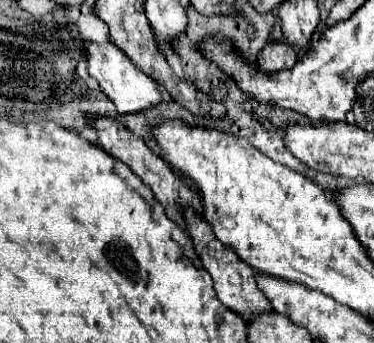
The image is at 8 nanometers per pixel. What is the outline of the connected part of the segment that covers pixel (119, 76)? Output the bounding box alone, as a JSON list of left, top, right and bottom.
[87,41,163,115]

